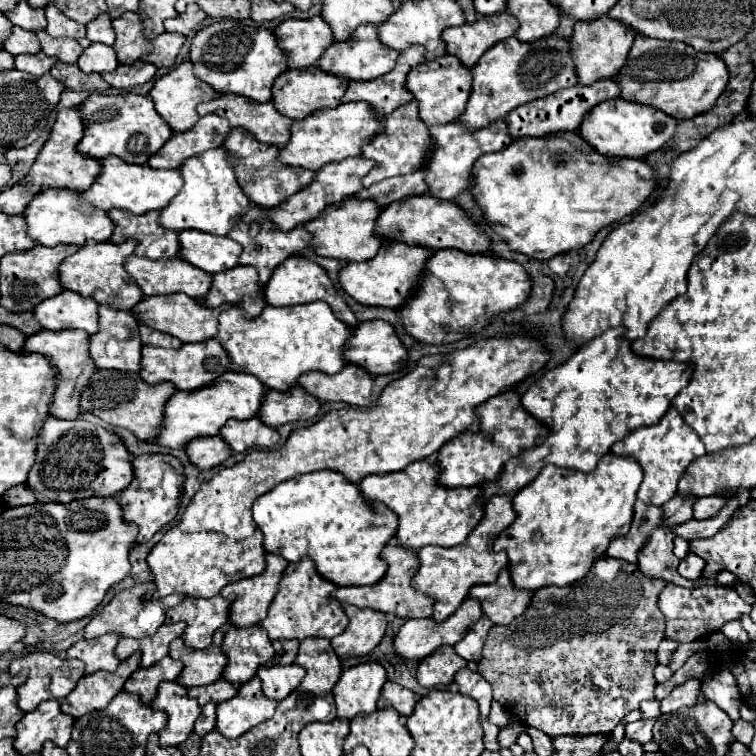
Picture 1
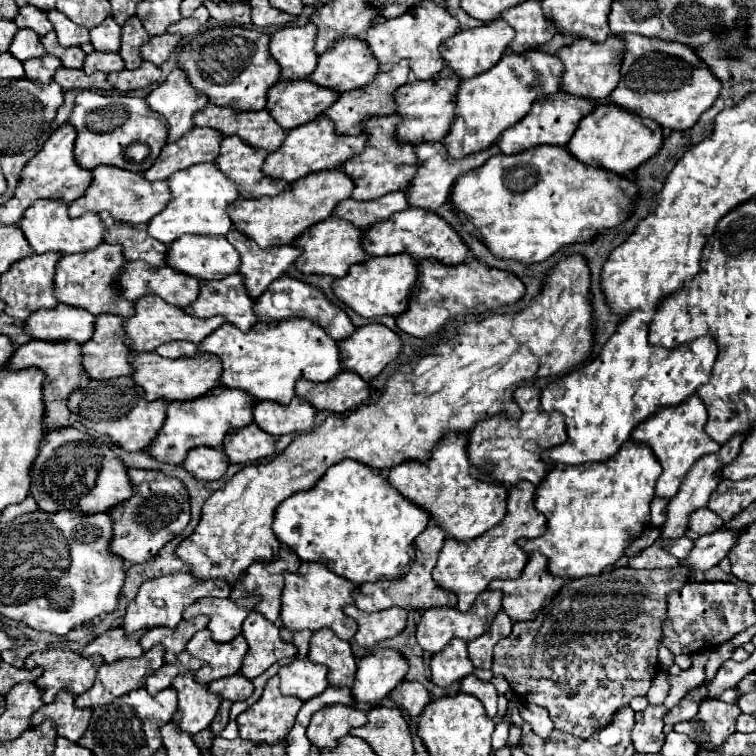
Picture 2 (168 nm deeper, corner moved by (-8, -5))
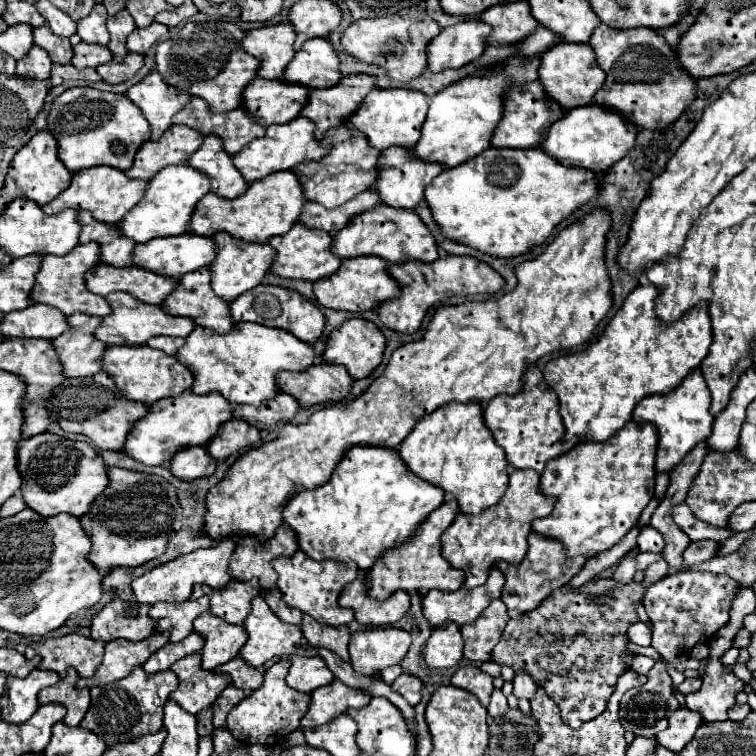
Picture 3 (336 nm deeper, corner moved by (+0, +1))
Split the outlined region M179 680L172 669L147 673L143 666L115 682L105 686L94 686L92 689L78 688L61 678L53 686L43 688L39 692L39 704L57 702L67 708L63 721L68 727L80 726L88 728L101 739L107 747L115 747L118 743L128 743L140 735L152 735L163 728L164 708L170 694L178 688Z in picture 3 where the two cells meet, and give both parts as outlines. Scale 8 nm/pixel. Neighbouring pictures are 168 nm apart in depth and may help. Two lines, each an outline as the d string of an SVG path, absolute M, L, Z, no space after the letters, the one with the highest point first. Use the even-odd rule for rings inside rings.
M143 666L136 667L126 678L90 689L91 703L79 726L101 736L107 747L128 743L140 735L155 734L163 728L166 701L178 685L179 680L172 669L150 674Z
M61 678L53 686L43 688L39 692L38 701L40 705L52 702L64 705L67 708L64 723L68 727L76 727L88 712L91 703L90 688L78 688L70 680Z

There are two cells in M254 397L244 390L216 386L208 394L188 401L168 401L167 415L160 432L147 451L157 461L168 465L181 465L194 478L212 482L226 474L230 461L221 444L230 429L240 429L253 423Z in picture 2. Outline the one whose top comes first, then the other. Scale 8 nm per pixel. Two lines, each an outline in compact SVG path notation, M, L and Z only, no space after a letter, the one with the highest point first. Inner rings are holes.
M216 386L208 394L188 401L168 401L167 415L160 432L152 440L147 451L157 461L168 465L182 465L189 450L197 446L221 448L226 433L230 429L240 429L253 423L253 406L257 404L254 397L244 390Z
M197 446L196 449L189 450L181 466L184 466L194 478L212 482L222 479L229 464L228 456L221 448Z

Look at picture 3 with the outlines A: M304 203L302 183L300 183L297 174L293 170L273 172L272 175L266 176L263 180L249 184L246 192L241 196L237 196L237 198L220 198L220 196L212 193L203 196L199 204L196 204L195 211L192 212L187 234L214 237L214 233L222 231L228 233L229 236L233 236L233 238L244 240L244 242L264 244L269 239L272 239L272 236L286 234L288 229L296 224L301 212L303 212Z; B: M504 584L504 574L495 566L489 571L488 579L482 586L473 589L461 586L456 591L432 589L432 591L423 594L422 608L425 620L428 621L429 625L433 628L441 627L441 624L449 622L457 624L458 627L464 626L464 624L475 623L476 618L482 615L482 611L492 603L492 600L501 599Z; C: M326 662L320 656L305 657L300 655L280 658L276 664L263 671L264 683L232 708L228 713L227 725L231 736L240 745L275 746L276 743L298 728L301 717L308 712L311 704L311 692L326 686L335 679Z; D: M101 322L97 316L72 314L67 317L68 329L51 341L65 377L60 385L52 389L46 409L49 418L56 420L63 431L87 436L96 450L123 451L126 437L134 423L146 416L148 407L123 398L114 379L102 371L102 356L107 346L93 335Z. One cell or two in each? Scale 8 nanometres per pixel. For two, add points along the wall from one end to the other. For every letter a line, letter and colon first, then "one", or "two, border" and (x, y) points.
A: one
B: one
C: two, border (288, 658), (289, 664), (284, 678), (285, 681), (295, 689), (310, 693)
D: two, border (101, 371), (90, 376), (65, 377)

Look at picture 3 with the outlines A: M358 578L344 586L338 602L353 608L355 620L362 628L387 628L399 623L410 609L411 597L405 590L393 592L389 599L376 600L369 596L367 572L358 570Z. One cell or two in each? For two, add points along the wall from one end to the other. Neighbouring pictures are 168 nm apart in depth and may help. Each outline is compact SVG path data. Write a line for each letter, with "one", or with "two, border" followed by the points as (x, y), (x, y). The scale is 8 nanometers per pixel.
A: one

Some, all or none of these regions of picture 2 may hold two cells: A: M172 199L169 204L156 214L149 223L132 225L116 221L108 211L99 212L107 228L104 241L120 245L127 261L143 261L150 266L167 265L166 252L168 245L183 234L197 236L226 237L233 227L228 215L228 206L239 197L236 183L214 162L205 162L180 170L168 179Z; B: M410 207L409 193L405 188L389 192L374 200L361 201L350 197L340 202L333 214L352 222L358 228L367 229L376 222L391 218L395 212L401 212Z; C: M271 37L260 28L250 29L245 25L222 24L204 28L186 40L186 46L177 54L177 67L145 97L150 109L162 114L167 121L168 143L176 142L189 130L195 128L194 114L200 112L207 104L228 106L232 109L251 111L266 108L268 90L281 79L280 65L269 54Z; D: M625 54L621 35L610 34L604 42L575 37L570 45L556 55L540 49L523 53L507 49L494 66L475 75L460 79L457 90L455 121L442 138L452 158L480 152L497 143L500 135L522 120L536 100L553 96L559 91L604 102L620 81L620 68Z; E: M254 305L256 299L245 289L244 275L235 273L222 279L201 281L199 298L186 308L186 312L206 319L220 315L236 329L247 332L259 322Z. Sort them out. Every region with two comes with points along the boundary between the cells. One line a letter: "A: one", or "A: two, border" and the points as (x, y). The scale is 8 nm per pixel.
A: two, border (147, 223), (147, 233), (167, 245)
B: one
C: two, border (177, 67), (187, 74), (187, 79), (207, 97), (209, 102)
D: two, border (556, 54), (563, 66), (561, 90)
E: one

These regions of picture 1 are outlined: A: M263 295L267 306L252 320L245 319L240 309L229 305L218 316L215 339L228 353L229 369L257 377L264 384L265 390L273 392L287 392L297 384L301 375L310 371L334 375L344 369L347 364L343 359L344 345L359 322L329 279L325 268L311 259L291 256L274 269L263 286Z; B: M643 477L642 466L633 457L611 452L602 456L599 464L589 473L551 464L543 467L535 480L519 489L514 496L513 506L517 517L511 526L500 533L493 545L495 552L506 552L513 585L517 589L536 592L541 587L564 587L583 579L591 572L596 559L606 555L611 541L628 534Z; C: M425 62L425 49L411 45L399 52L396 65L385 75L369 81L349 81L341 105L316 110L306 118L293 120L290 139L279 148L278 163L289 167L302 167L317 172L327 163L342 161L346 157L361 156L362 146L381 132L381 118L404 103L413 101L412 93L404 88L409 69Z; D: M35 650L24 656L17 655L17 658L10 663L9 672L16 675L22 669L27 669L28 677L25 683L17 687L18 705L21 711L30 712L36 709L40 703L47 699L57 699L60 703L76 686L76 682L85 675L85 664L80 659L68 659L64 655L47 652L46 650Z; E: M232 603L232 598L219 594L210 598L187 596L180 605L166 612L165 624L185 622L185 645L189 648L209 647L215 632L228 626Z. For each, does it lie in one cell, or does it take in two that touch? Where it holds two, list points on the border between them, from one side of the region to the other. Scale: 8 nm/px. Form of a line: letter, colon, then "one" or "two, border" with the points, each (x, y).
A: two, border (267, 306), (289, 307), (294, 304), (323, 300), (340, 320), (353, 329)
B: one
C: two, border (341, 103), (363, 100), (380, 118)
D: one
E: one

